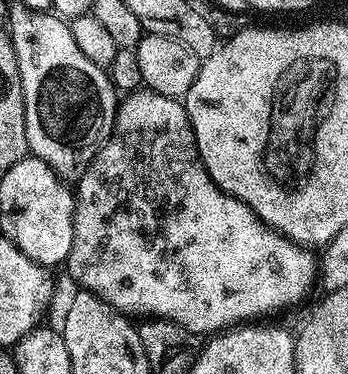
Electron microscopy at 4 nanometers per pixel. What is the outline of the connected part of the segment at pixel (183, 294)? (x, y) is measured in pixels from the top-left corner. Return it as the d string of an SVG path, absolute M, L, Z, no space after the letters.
M141 89L139 91L133 91L131 94L127 96L128 99L119 104L116 109L116 122L112 125L112 134L108 136L106 142L104 142L98 154L91 159L88 163L88 168L84 170L83 175L80 176L78 182L74 187L74 194L76 197L76 216L74 217L74 241L72 242L72 248L70 249L70 253L68 254L68 258L66 260L66 268L68 267L68 271L73 275L74 278L80 282L79 286L83 288L83 290L91 291L93 295L100 296L101 299L105 299L107 303L111 305L111 307L116 308L118 311L122 311L125 313L133 313L132 311L146 311L148 315L159 317L161 319L168 320L169 324L175 325L185 332L191 333L193 331L194 334L200 335L203 331L208 331L207 333L216 333L221 329L229 328L231 325L249 320L246 319L248 317L252 317L254 315L260 315L266 311L272 310L274 307L284 307L288 303L296 303L300 298L303 297L304 294L308 291L308 286L313 286L314 283L314 275L308 272L308 259L305 252L299 248L297 245L289 242L288 239L284 238L277 234L276 231L273 231L271 227L268 227L255 215L254 212L248 208L242 201L238 201L232 195L226 194L220 187L216 186L216 182L210 176L208 176L207 169L204 168L204 163L200 160L200 154L198 153L198 145L196 144L196 138L194 137L194 129L190 125L190 117L186 113L186 109L184 108L183 102L179 98L170 96L170 95L160 95L157 91L150 91L147 89Z

